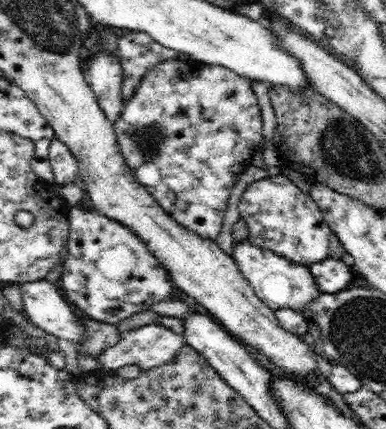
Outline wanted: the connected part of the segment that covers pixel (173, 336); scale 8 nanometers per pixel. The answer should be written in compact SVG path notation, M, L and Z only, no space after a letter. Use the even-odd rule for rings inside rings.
M156 323L147 324L123 333L116 345L108 347L100 354L97 362L100 364L100 369L109 372L115 372L127 365L140 366L141 370L151 370L172 362L184 344L181 335L174 333L171 329Z

